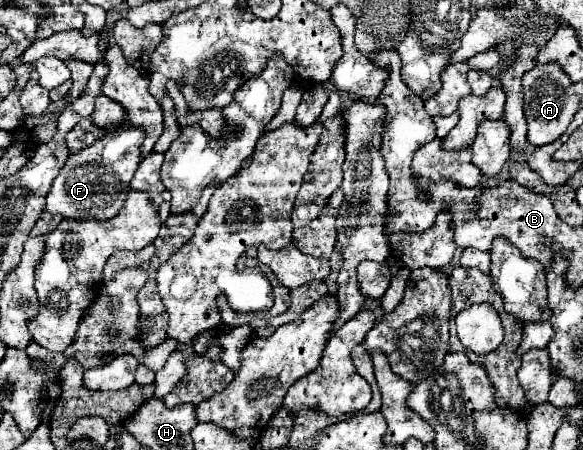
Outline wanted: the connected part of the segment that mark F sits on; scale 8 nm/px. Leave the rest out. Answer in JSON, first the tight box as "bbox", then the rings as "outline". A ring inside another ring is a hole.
{"bbox":[45,126,143,222],"outline":[[[127,126],[105,134],[103,138],[95,140],[95,144],[91,144],[89,148],[73,152],[61,168],[59,176],[51,184],[45,210],[81,222],[111,220],[123,208],[127,192],[131,190],[129,182],[141,162],[139,146],[143,144],[143,138],[143,128]]]}

